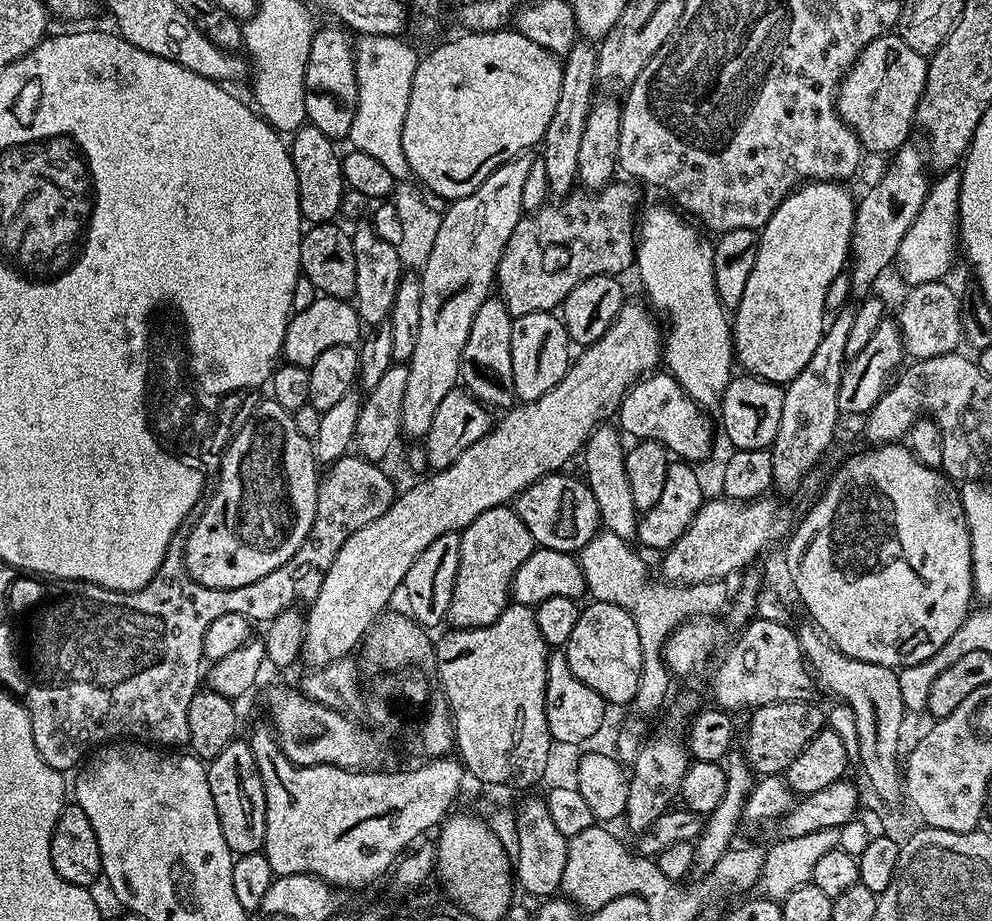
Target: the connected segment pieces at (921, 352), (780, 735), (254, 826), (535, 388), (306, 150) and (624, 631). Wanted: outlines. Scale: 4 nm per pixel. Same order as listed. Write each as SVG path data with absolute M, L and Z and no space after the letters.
M935 280L925 284L914 284L907 289L904 305L900 308L898 323L900 336L904 340L905 353L913 361L941 356L957 351L961 347L962 322L960 321L961 297L944 280Z
M791 700L767 704L751 709L748 733L744 736L742 755L748 761L753 773L765 776L780 776L787 773L790 762L810 746L812 739L826 726L826 712L816 702Z
M237 738L222 750L207 765L208 785L210 794L214 798L214 806L218 810L218 822L222 826L222 838L226 838L226 846L236 856L242 854L254 854L261 851L264 847L266 838L266 794L264 793L264 783L258 770L256 755L252 753L251 743L242 742L243 739Z
M531 312L525 316L515 317L512 321L512 333L510 334L510 362L514 362L514 396L517 401L537 400L546 394L546 390L554 390L558 382L568 373L570 367L570 341L564 322L559 315L552 312Z
M305 123L303 128L291 133L290 151L298 178L300 214L309 225L327 224L340 216L346 185L340 165L342 156L339 151L336 153L336 148L334 141L313 124Z
M601 600L585 603L563 651L574 678L582 678L609 705L635 701L642 674L642 642L638 642L638 626L625 608Z

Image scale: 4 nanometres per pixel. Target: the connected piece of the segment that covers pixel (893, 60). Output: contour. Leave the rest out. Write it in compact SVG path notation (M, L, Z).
M889 34L874 38L858 54L854 66L844 75L844 81L836 92L836 110L840 113L840 119L856 131L856 137L860 139L861 149L872 152L888 152L894 154L902 145L909 143L908 136L914 132L916 124L916 111L918 102L922 98L922 90L926 86L926 74L928 73L928 60L918 50L910 50L906 42L902 42L899 34Z

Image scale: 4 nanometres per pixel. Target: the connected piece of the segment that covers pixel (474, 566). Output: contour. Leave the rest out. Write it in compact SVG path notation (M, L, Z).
M501 506L478 514L478 518L460 532L458 578L454 578L447 623L452 628L481 628L493 624L498 614L508 607L514 574L518 566L530 558L533 547L530 530L526 530L526 522L518 518L515 507Z

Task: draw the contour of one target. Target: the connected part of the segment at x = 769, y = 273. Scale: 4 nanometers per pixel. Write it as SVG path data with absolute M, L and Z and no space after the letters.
M831 180L805 182L792 190L759 229L760 245L754 258L754 270L750 270L742 302L738 302L730 320L734 360L739 367L740 364L744 367L741 369L745 373L769 380L771 384L787 386L814 355L826 327L824 307L828 304L828 291L850 260L857 201L854 196L852 200L844 188L847 187L843 183Z

